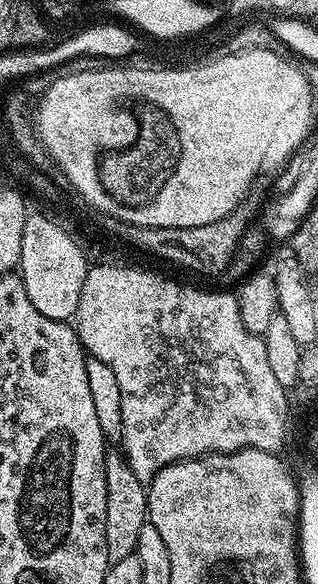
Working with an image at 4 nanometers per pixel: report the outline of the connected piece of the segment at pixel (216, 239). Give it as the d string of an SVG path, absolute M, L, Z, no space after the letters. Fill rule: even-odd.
M241 202L236 205L222 220L214 220L210 224L202 224L194 228L150 228L149 226L135 226L120 221L120 228L126 232L113 232L111 237L119 240L144 254L153 254L172 266L181 266L184 270L193 270L196 274L223 275L224 270L230 264L246 232L253 222L259 217L261 210L250 212Z

